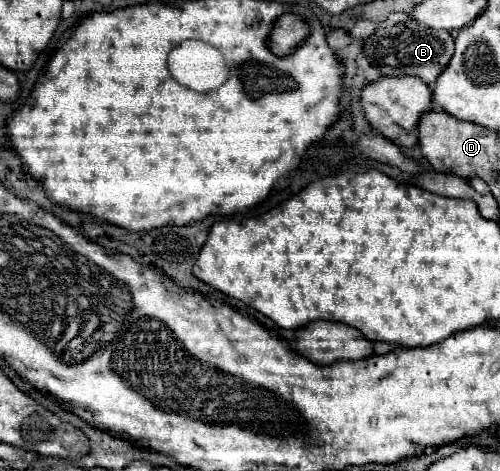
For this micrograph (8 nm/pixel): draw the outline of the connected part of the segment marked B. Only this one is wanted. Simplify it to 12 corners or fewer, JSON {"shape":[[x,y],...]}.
{"shape":[[380,26],[364,52],[384,76],[434,84],[452,32]]}

